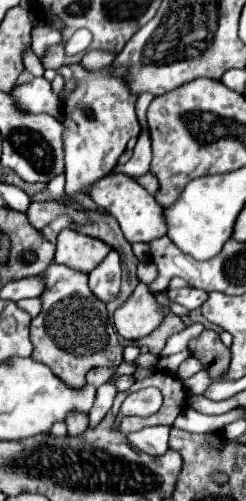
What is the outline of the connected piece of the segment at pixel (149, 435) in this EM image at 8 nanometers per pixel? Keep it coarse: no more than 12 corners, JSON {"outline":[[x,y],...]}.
{"outline":[[169,426],[127,436],[131,446],[159,456],[169,450]]}

